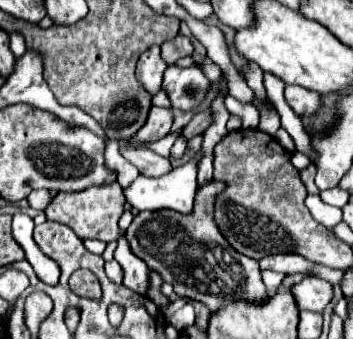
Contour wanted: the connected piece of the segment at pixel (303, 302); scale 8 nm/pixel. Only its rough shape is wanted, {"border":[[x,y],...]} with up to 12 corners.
{"border":[[309,276],[295,284],[301,310],[323,312],[333,300],[327,280]]}

